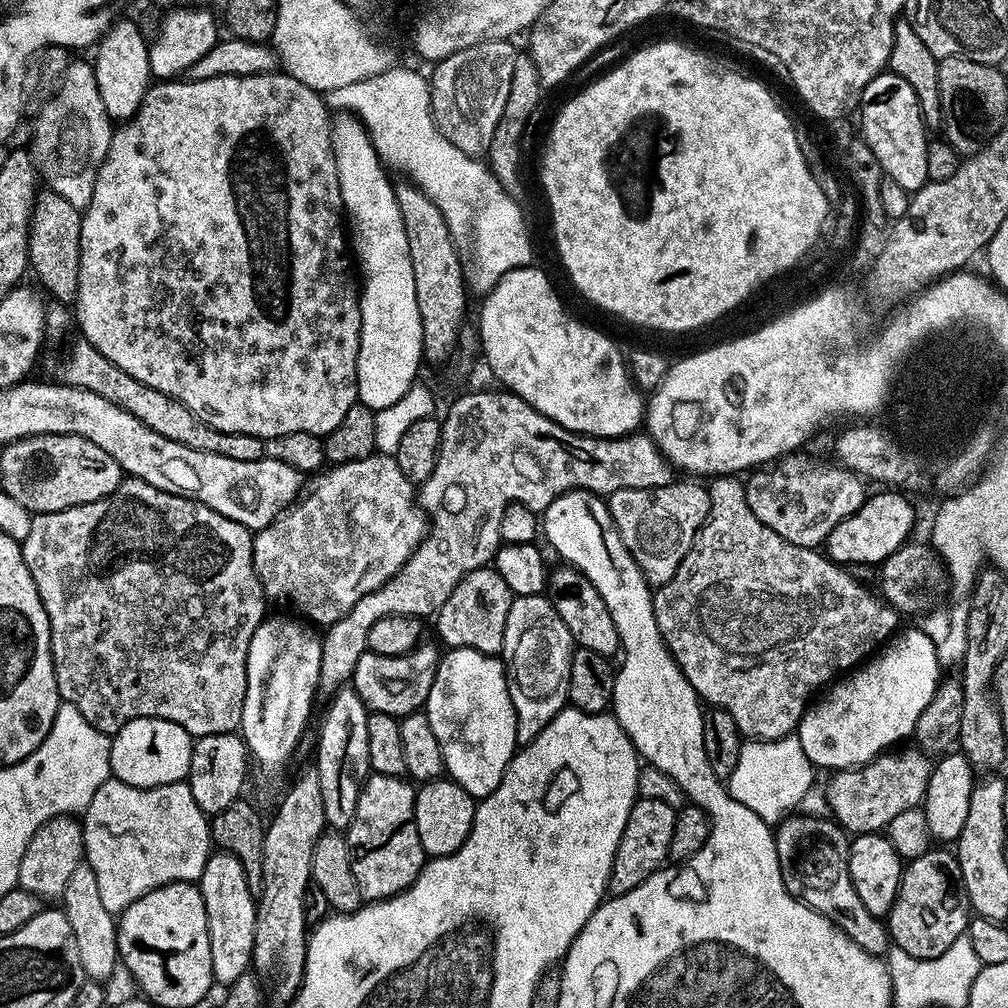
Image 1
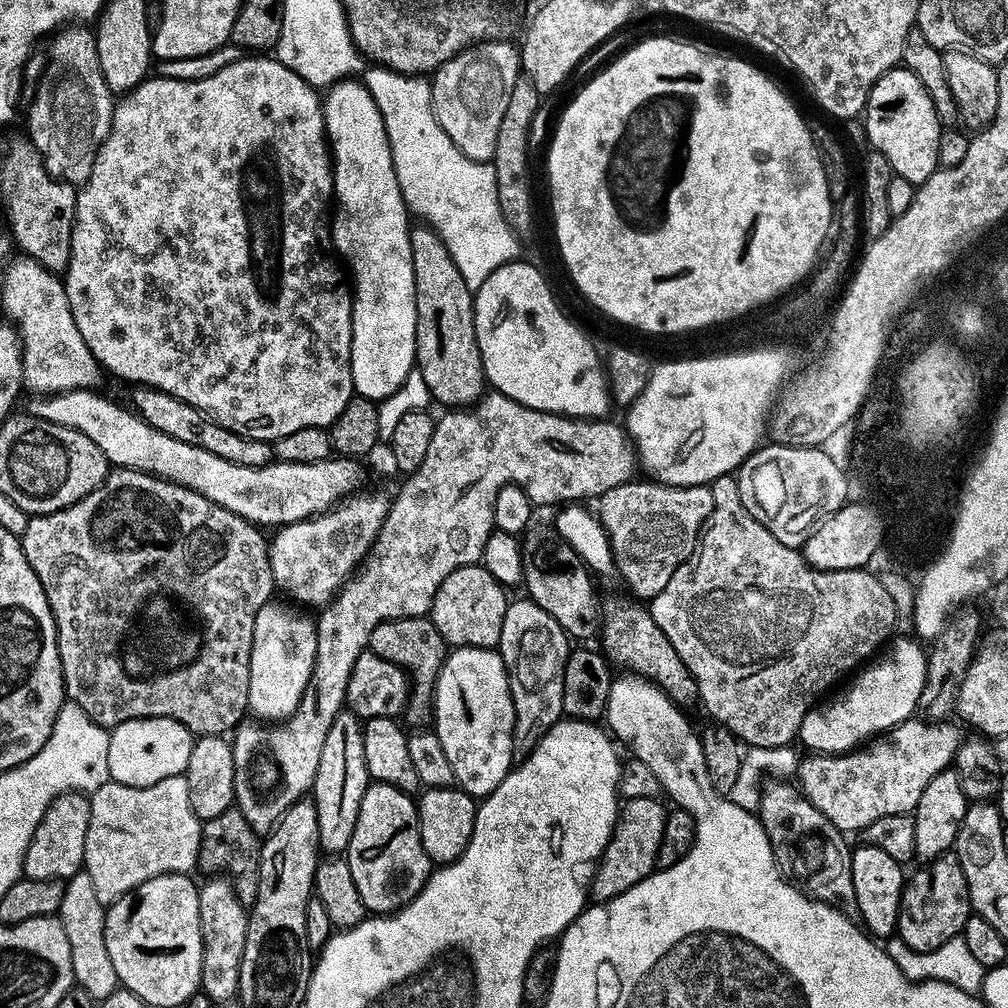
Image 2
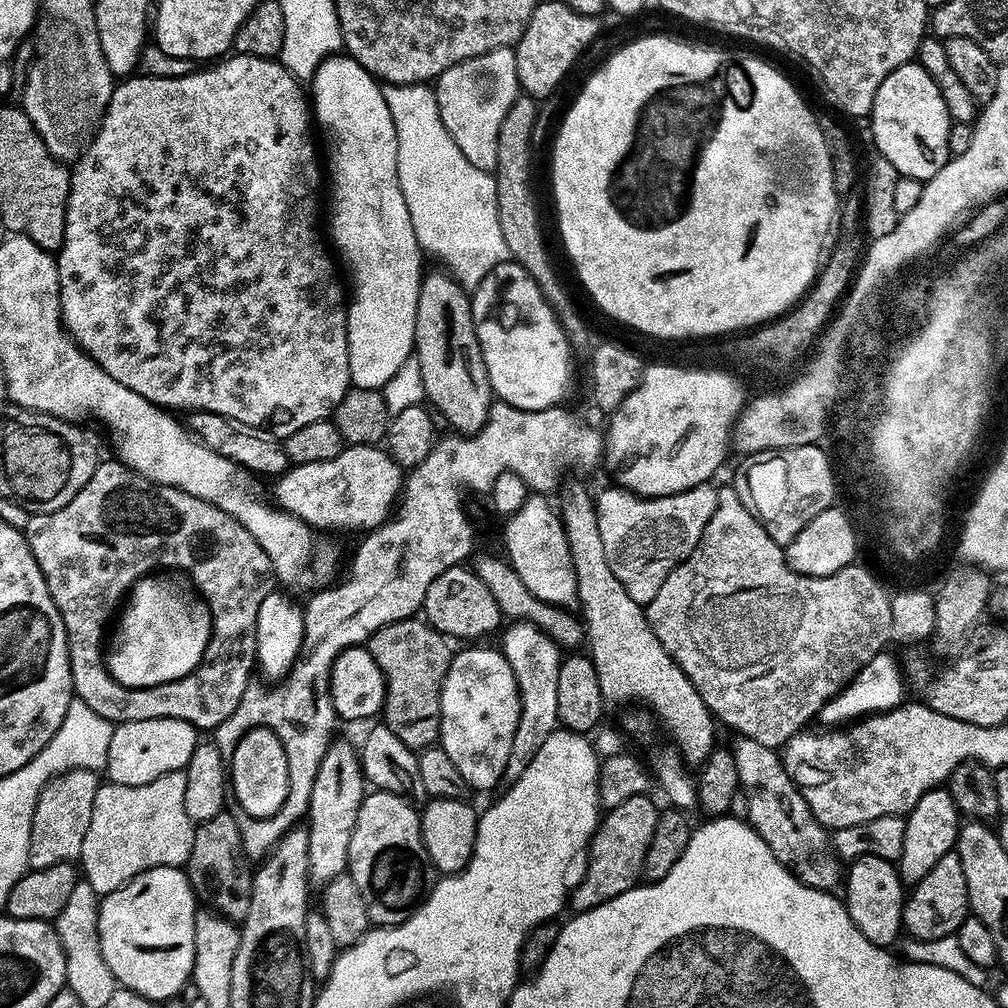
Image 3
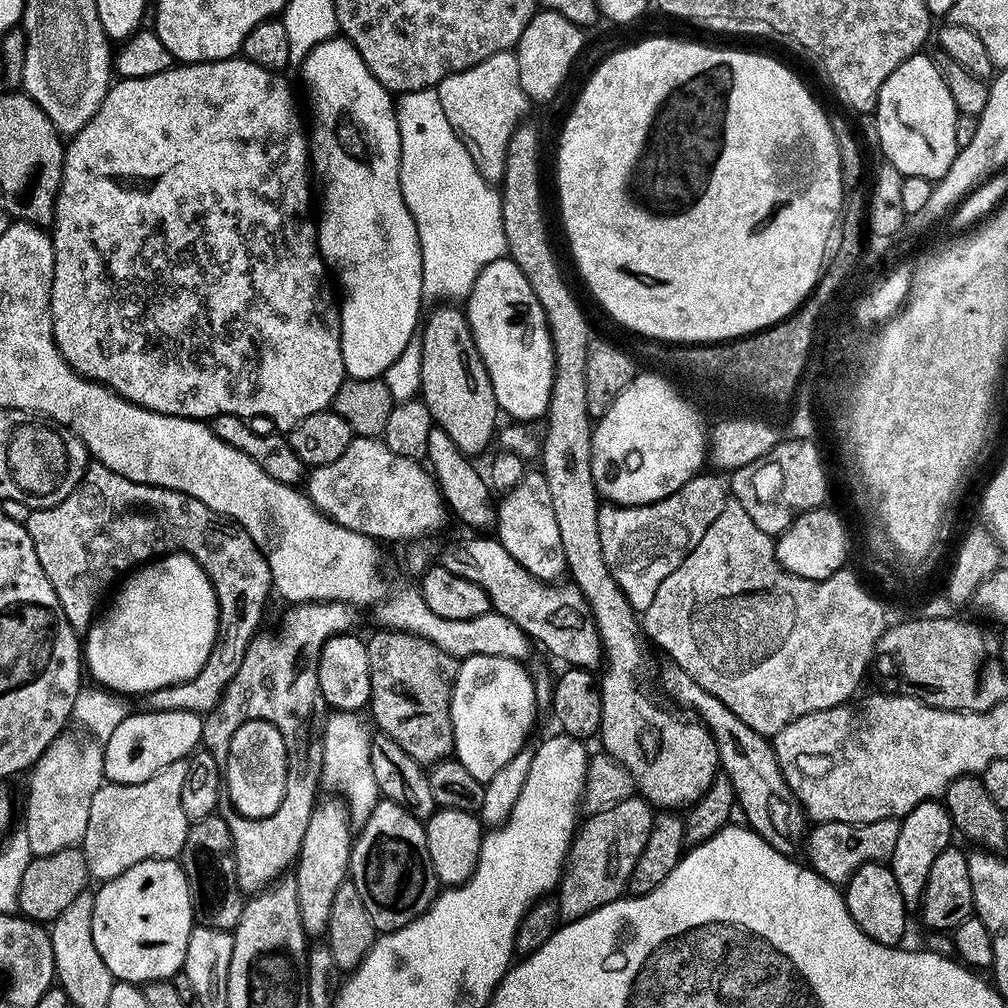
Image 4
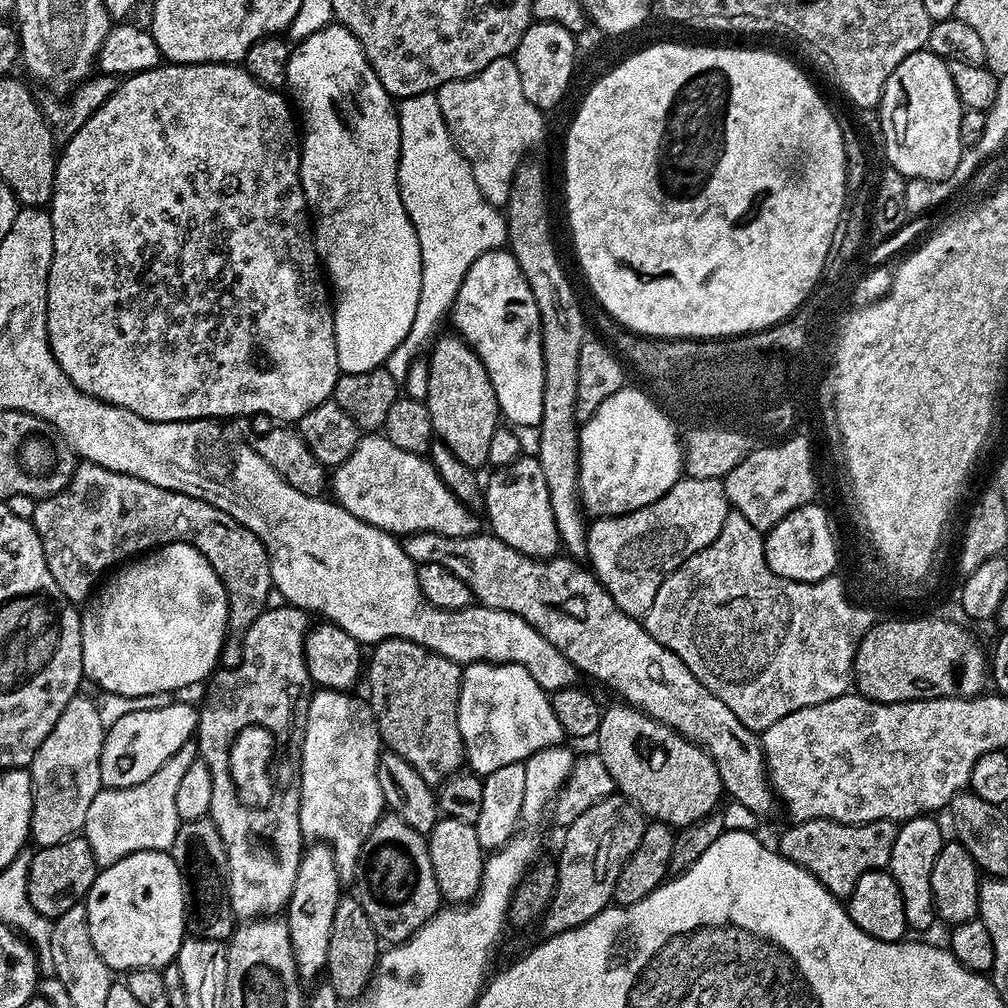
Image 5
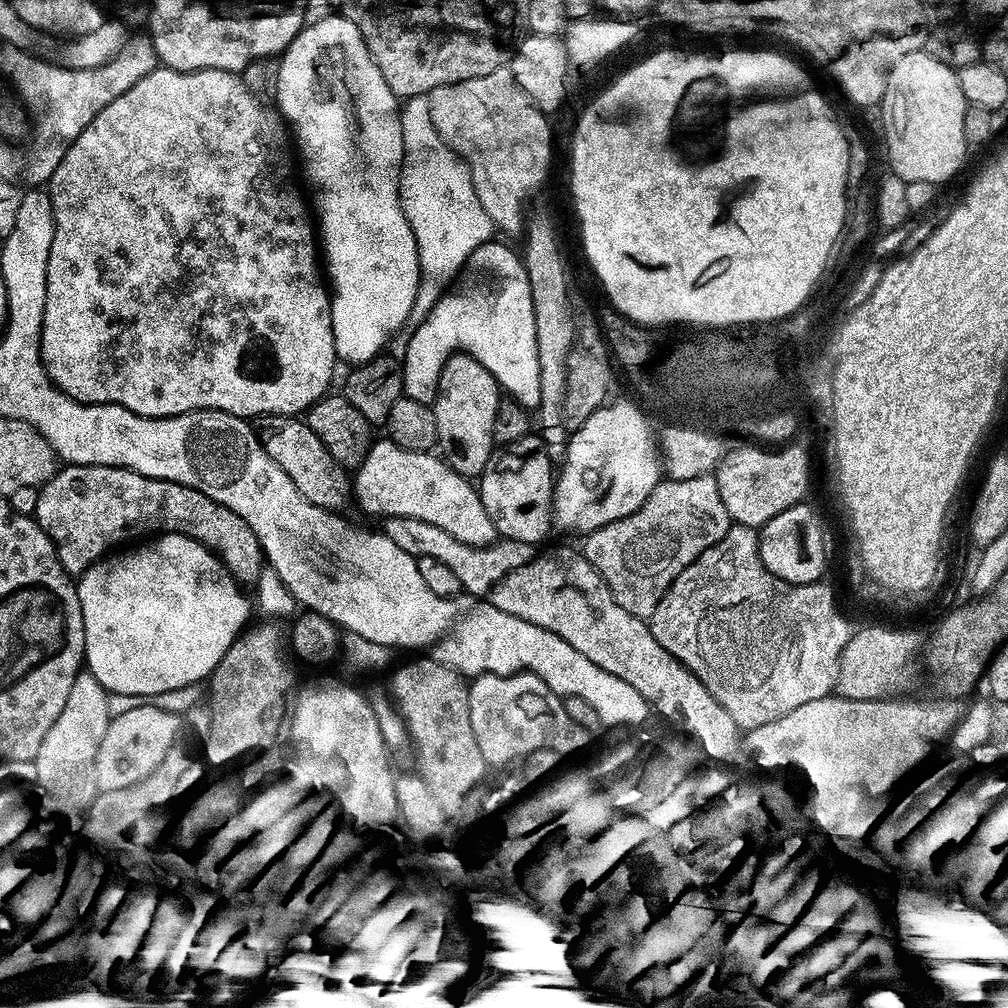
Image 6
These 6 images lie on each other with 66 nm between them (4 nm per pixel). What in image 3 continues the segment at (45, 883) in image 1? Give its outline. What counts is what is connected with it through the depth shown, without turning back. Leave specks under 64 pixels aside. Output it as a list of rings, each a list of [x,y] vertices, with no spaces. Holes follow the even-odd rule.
[[[81,768],[55,776],[46,785],[34,810],[28,851],[29,869],[79,861],[82,841],[86,839],[86,830],[90,830],[90,814],[94,814],[97,787],[97,773],[87,772]]]

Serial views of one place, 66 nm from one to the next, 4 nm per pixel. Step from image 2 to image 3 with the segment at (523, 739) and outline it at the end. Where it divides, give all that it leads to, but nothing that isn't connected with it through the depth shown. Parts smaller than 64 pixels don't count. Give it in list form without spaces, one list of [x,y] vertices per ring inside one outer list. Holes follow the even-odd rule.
[[[512,622],[503,629],[504,645],[502,651],[514,670],[516,685],[520,691],[520,717],[518,730],[514,730],[514,742],[510,746],[510,758],[503,774],[505,781],[517,780],[534,762],[534,754],[542,750],[542,742],[552,732],[557,731],[558,718],[558,670],[562,659],[562,649],[538,626],[530,622]]]

